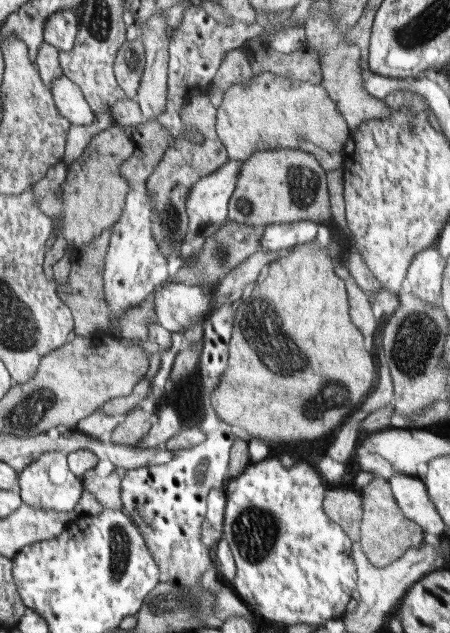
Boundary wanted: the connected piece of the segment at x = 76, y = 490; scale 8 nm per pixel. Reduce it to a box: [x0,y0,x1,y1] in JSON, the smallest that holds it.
[19,451,84,511]

